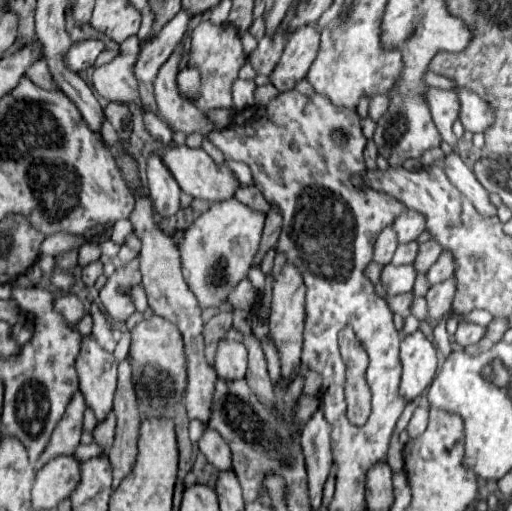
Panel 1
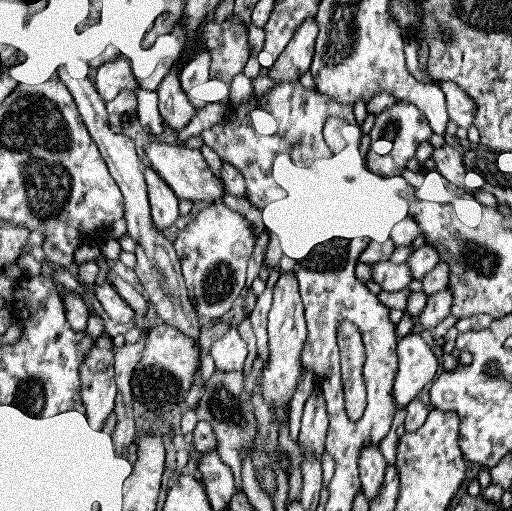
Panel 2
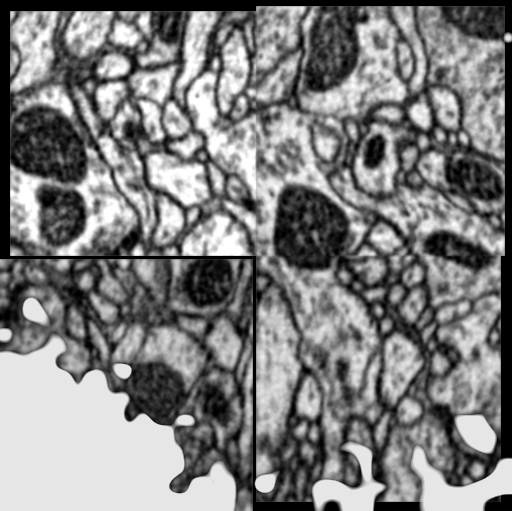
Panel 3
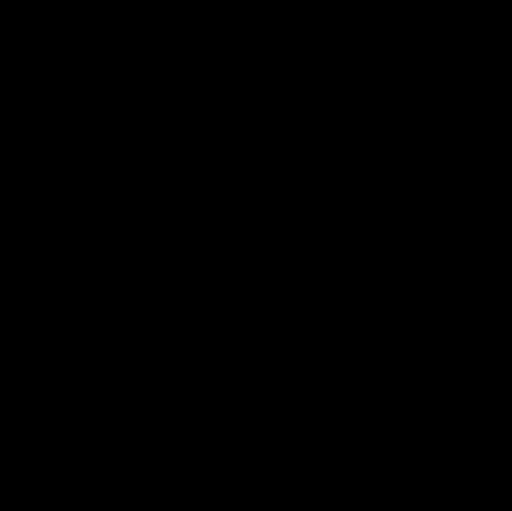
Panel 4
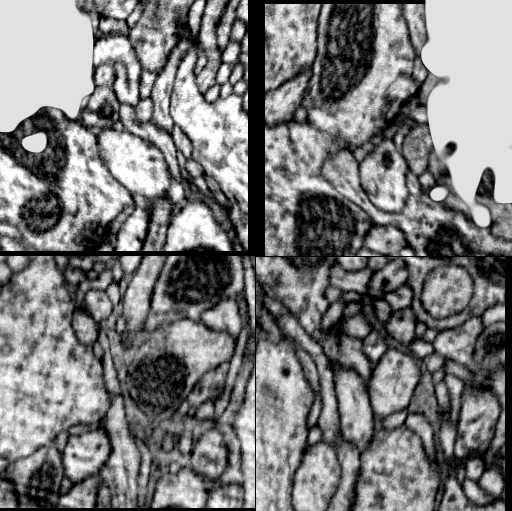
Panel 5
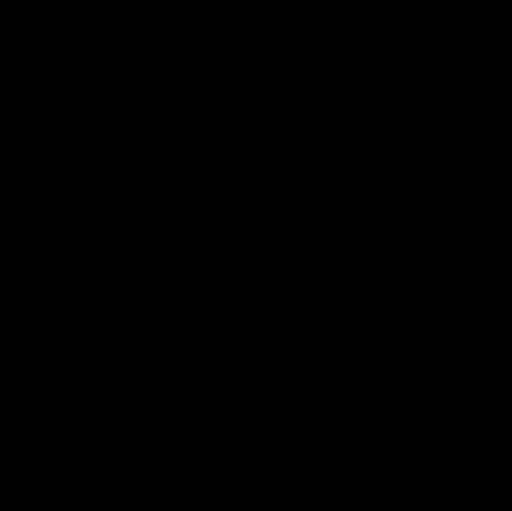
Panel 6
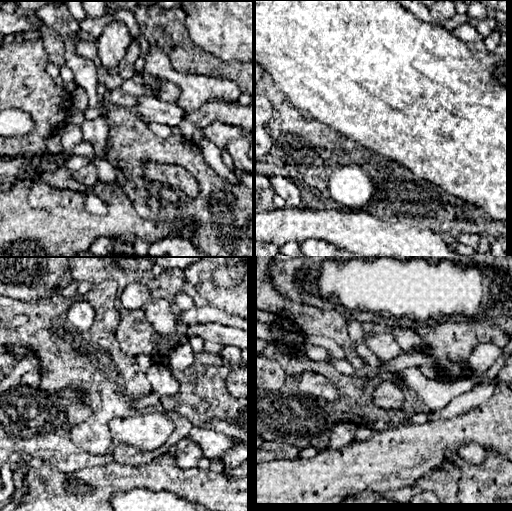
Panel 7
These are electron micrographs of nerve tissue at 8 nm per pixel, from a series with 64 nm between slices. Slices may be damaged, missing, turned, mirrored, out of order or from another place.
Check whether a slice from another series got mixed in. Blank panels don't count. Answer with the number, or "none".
7

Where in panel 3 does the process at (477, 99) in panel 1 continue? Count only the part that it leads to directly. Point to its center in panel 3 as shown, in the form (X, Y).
(448, 110)

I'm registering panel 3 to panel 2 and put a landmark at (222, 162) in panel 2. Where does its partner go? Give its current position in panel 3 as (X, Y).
(231, 172)

